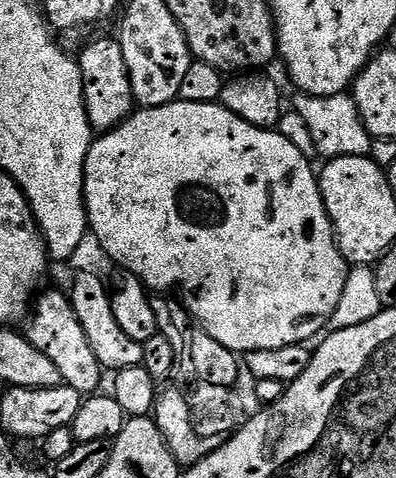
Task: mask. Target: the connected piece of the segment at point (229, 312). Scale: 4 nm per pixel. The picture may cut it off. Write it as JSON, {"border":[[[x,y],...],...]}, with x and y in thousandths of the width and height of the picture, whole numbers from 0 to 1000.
{"border":[[[449,205],[422,222],[338,232],[298,268],[247,282],[225,310],[215,341],[215,437],[232,500],[245,500],[247,515],[298,552],[298,563],[351,579],[369,603],[417,615],[429,609],[424,603],[449,594],[462,634],[487,667],[533,699],[533,707],[543,707],[543,715],[601,741],[705,732],[715,724],[770,720],[788,703],[808,705],[823,692],[831,661],[846,657],[846,640],[856,640],[886,559],[851,513],[851,494],[811,412],[803,362],[795,351],[790,360],[778,331],[705,274],[649,268],[556,213],[515,218]]]}

